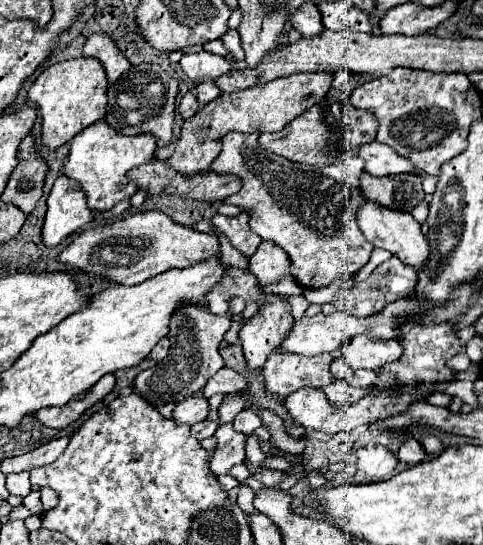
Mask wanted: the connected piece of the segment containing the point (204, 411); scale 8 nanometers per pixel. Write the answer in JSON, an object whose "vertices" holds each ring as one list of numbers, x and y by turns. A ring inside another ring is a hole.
{"vertices":[[202,394,184,398,182,402,176,404,172,412,172,418,176,420,176,424,188,424,188,426,206,420,206,416,208,416,208,400,202,398]]}

